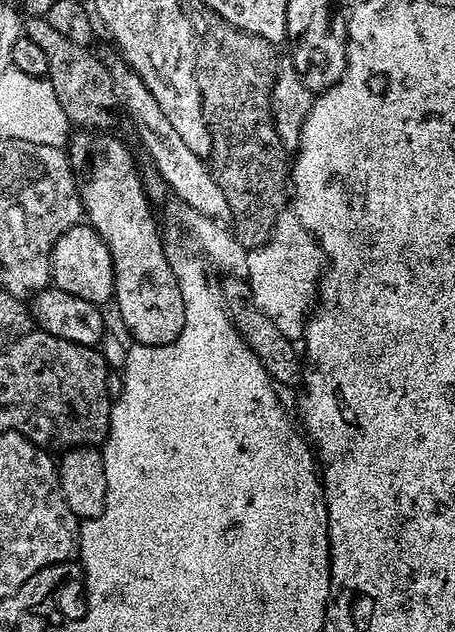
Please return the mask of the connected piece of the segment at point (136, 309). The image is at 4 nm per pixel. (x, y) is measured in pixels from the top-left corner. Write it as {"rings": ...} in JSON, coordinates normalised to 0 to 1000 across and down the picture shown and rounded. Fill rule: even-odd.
{"rings":[[[198,214],[189,223],[189,263],[182,264],[180,274],[176,267],[180,288],[171,294],[171,309],[180,313],[180,334],[193,354],[242,392],[251,424],[246,476],[248,481],[259,481],[270,517],[295,532],[292,538],[305,546],[367,546],[391,535],[404,517],[404,473],[396,467],[387,435],[365,408],[358,370],[347,370],[347,359],[338,353],[330,334],[334,320],[312,294],[305,263],[295,263],[295,248],[264,218],[233,215],[242,214]]]}

